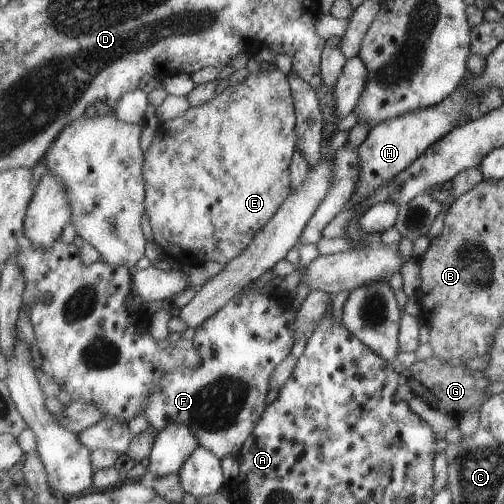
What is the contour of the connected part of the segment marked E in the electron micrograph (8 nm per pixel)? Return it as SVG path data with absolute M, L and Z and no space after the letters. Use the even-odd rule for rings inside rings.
M278 68L261 72L255 70L238 84L223 86L213 100L201 106L191 107L185 114L171 118L163 124L158 124L156 134L150 147L144 154L144 176L146 177L146 215L150 220L155 245L169 253L185 252L189 258L195 258L199 264L216 261L225 266L241 252L245 251L254 240L255 235L266 227L267 222L291 194L291 165L298 150L298 114L295 108L294 92L292 91L288 74Z

